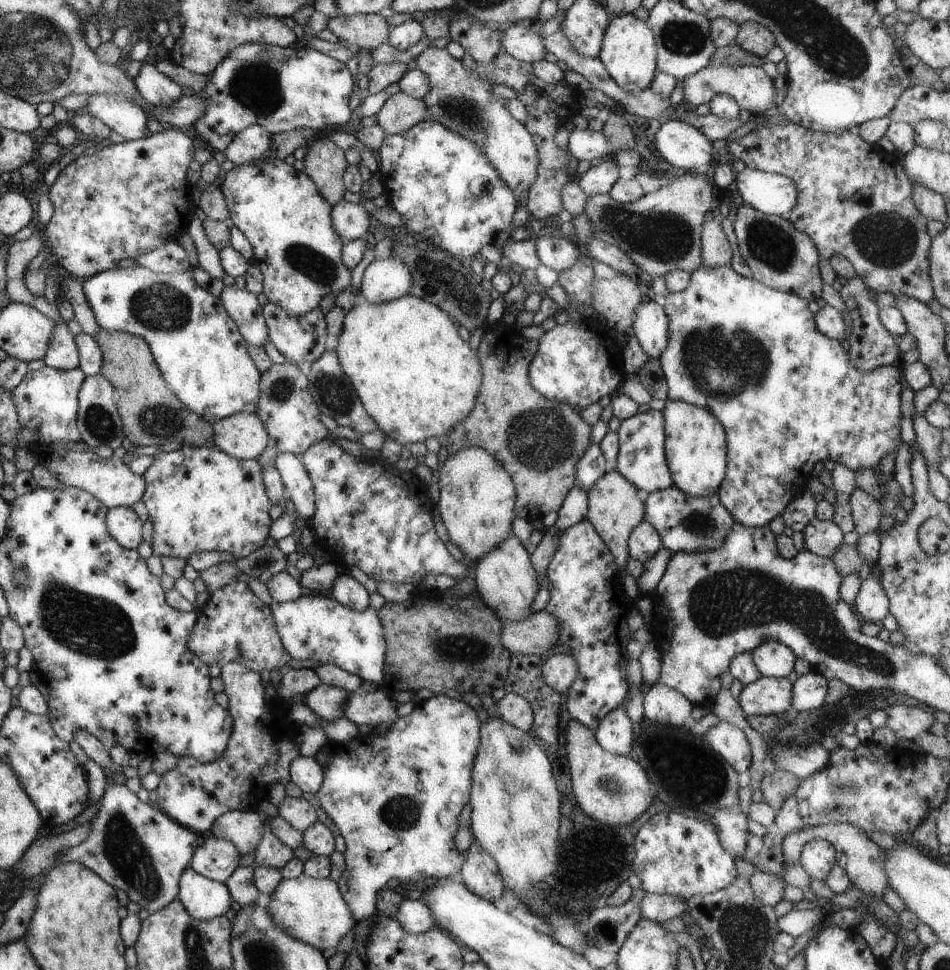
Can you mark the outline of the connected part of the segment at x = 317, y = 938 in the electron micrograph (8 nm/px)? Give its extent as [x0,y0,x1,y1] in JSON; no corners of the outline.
[266,874,356,952]

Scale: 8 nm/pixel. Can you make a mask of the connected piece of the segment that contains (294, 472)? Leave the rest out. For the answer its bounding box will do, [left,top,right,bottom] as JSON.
[275,453,315,523]

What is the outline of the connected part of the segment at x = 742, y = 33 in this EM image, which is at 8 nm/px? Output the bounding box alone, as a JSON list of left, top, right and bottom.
[735,21,776,59]

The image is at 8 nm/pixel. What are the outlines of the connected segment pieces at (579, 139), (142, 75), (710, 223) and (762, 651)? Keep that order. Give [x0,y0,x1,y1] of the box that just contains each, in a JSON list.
[[567,127,611,161],[133,62,182,105],[701,213,732,266],[751,641,797,679]]

